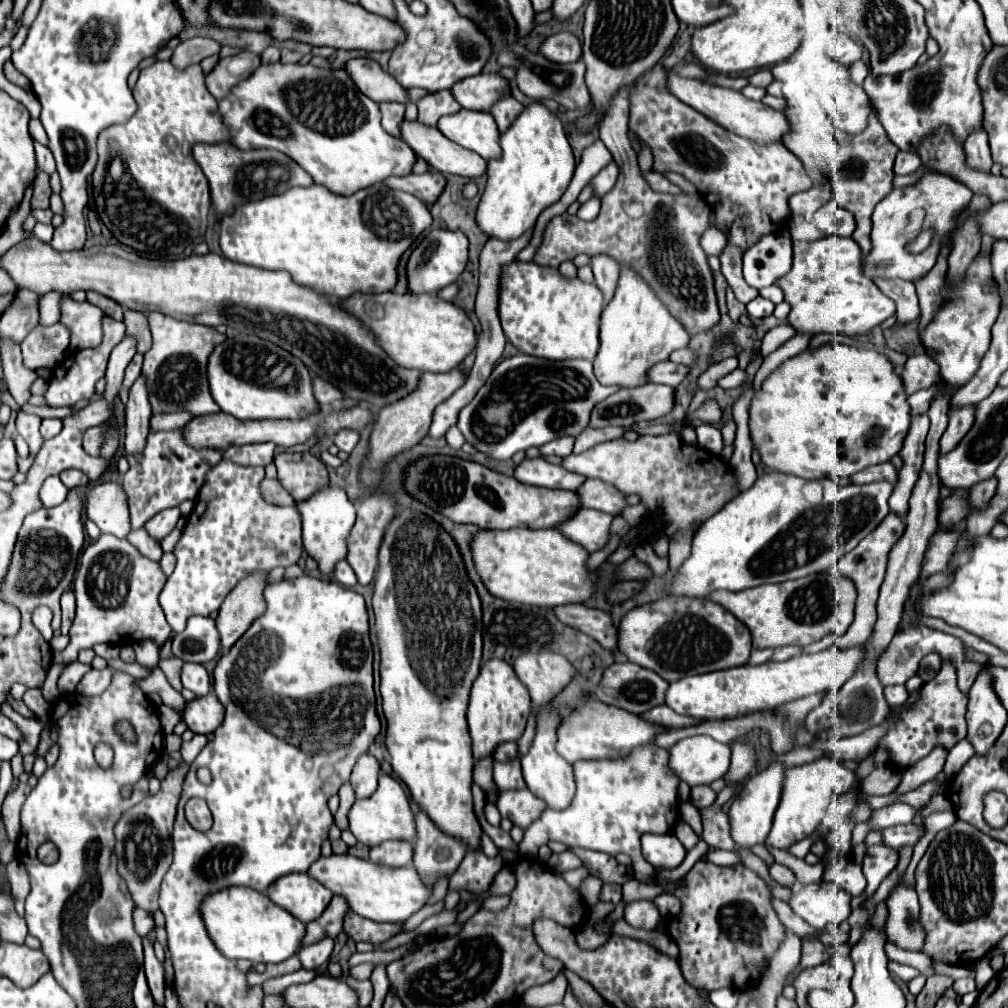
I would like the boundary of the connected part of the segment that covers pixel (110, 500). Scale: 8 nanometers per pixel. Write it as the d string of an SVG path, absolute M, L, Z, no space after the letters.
M98 482L86 490L86 514L100 532L126 538L130 532L128 496L120 484Z

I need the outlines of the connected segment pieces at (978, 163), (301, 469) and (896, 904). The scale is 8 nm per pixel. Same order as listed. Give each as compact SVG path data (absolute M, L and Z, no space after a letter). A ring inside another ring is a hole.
M976 130L974 134L968 136L968 140L964 142L964 152L966 152L968 168L990 172L992 158L990 158L990 148L988 148L988 136L984 130Z
M310 452L304 454L280 454L274 460L278 468L278 480L288 494L298 500L308 500L312 492L328 486L326 466Z
M900 882L892 888L888 896L888 920L886 920L886 934L888 940L898 944L904 950L920 950L924 944L924 930L918 924L918 896L914 888L900 886Z

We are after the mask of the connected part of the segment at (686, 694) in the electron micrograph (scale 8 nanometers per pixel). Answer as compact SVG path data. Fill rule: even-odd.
M858 644L846 650L830 646L822 652L800 654L784 662L766 662L760 666L744 664L700 676L686 676L670 684L666 692L666 704L678 714L690 714L702 720L776 708L810 694L840 690L860 670L864 660L866 660L866 644Z

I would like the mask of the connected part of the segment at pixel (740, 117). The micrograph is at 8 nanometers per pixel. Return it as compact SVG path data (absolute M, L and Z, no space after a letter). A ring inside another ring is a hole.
M672 72L668 74L668 88L670 88L670 92L674 96L678 96L682 102L686 102L688 106L698 110L700 114L704 114L712 122L720 124L722 128L726 128L732 134L744 136L746 140L754 140L756 144L780 142L782 136L790 132L790 122L786 120L784 112L768 108L762 102L752 102L752 100L744 98L738 90L730 90L730 88L714 86L714 84L704 84L700 80L680 78L680 76L672 74Z

